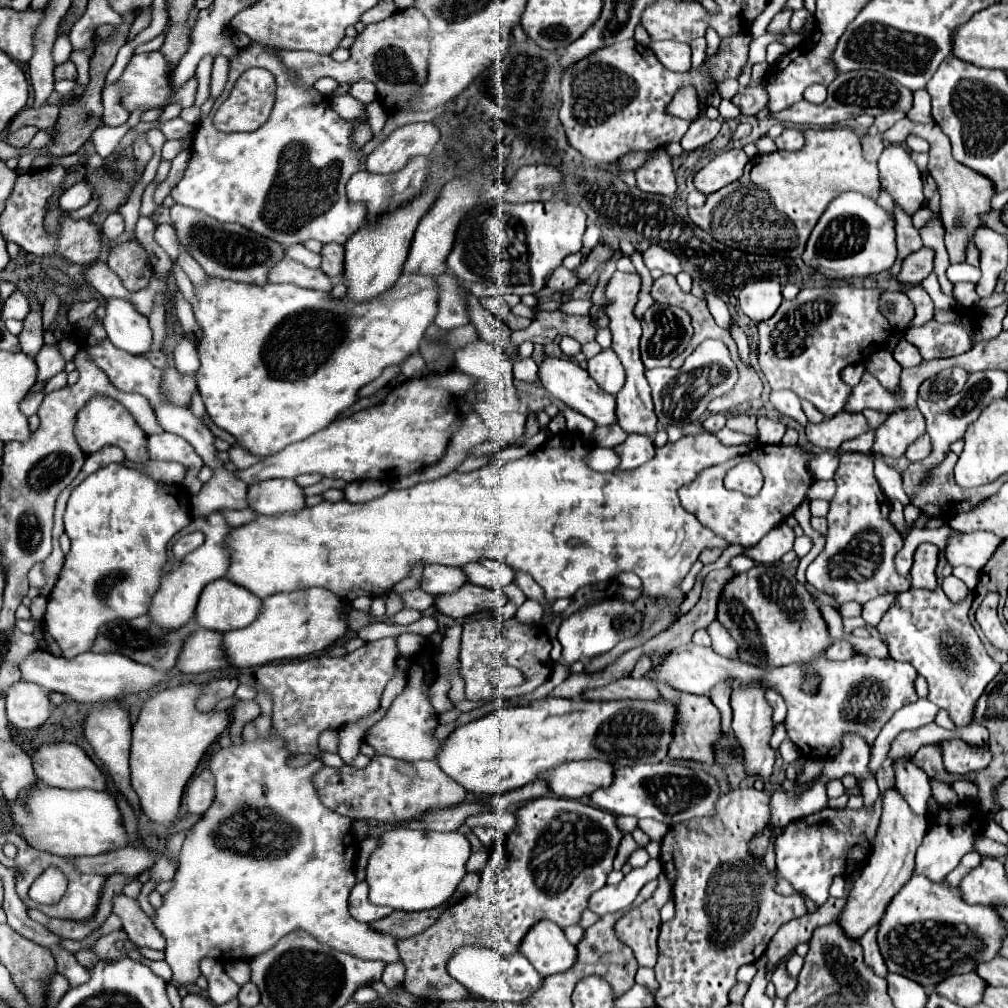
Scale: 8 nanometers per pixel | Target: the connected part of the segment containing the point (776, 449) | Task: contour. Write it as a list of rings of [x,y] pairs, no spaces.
[[[759,443],[757,449],[747,453],[743,461],[753,461],[763,473],[764,484],[755,497],[745,497],[737,491],[727,491],[723,487],[723,479],[731,469],[735,467],[739,459],[727,461],[725,465],[715,465],[705,469],[695,481],[679,489],[681,505],[693,513],[701,525],[711,529],[717,537],[725,539],[729,545],[741,545],[741,547],[755,547],[775,525],[785,521],[793,511],[799,507],[799,503],[805,499],[807,489],[811,485],[811,475],[807,471],[809,453],[803,447],[787,447],[787,445],[763,445]]]

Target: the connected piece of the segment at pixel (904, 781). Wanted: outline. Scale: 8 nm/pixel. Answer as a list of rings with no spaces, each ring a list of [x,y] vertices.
[[[895,761],[895,777],[897,777],[897,791],[905,799],[905,803],[913,809],[915,815],[927,813],[927,799],[931,797],[931,785],[929,777],[921,773],[921,769],[915,769],[911,761]]]

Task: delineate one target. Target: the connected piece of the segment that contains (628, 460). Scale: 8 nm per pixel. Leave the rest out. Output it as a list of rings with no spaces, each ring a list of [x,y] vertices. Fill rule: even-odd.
[[[629,435],[621,445],[613,447],[613,451],[621,459],[615,473],[633,471],[633,469],[641,467],[643,463],[651,461],[653,455],[655,455],[653,439],[651,437],[641,437],[641,435]]]

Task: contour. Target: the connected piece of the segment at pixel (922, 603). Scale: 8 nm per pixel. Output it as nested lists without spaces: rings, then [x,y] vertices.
[[[941,587],[933,591],[909,589],[897,595],[877,627],[877,631],[885,635],[889,655],[895,661],[909,661],[917,673],[927,679],[927,699],[937,707],[947,709],[951,721],[959,727],[973,723],[977,699],[983,695],[989,681],[1001,671],[1001,665],[989,657],[969,621],[971,603],[973,595],[953,603]]]

